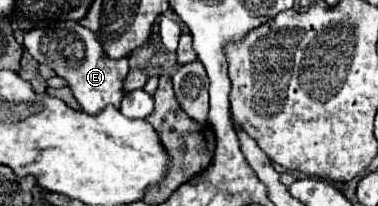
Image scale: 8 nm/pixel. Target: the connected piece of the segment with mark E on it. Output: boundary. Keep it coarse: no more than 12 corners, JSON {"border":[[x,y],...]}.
{"border":[[76,21],[30,29],[24,49],[68,79],[82,109],[120,107],[128,59]]}

